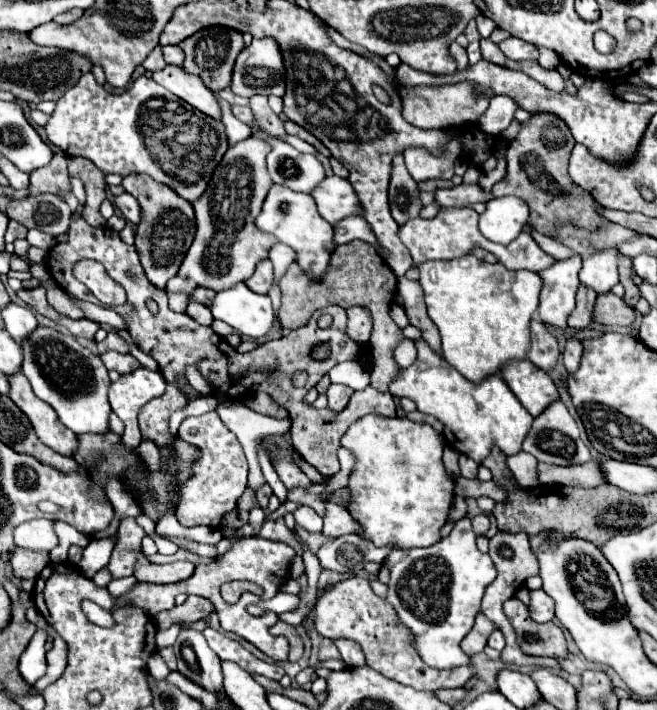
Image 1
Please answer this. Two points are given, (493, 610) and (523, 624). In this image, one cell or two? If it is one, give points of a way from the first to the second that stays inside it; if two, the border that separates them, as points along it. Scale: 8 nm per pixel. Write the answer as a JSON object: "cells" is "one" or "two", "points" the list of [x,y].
{"cells":"two","points":[[504,612],[513,626],[520,650],[524,654],[533,657],[557,659]]}

